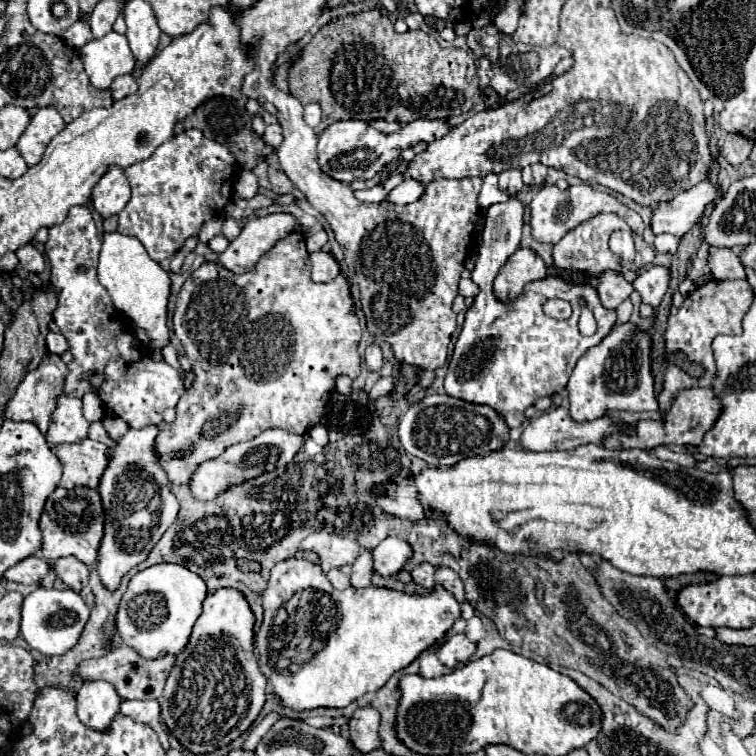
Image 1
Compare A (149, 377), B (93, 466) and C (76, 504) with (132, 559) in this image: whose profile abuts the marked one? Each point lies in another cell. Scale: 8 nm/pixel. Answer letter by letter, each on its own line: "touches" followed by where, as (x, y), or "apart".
A: touches (145, 426)
B: touches (104, 467)
C: touches (101, 526)

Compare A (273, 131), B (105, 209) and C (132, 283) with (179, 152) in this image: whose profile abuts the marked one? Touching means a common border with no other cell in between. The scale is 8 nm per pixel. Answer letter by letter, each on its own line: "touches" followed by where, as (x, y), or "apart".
A: apart
B: touches (130, 191)
C: touches (141, 243)

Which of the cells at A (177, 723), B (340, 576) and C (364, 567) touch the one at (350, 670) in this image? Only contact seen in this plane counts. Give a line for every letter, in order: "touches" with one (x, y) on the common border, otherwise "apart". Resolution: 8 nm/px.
A: touches (258, 663)
B: touches (335, 586)
C: touches (360, 588)

